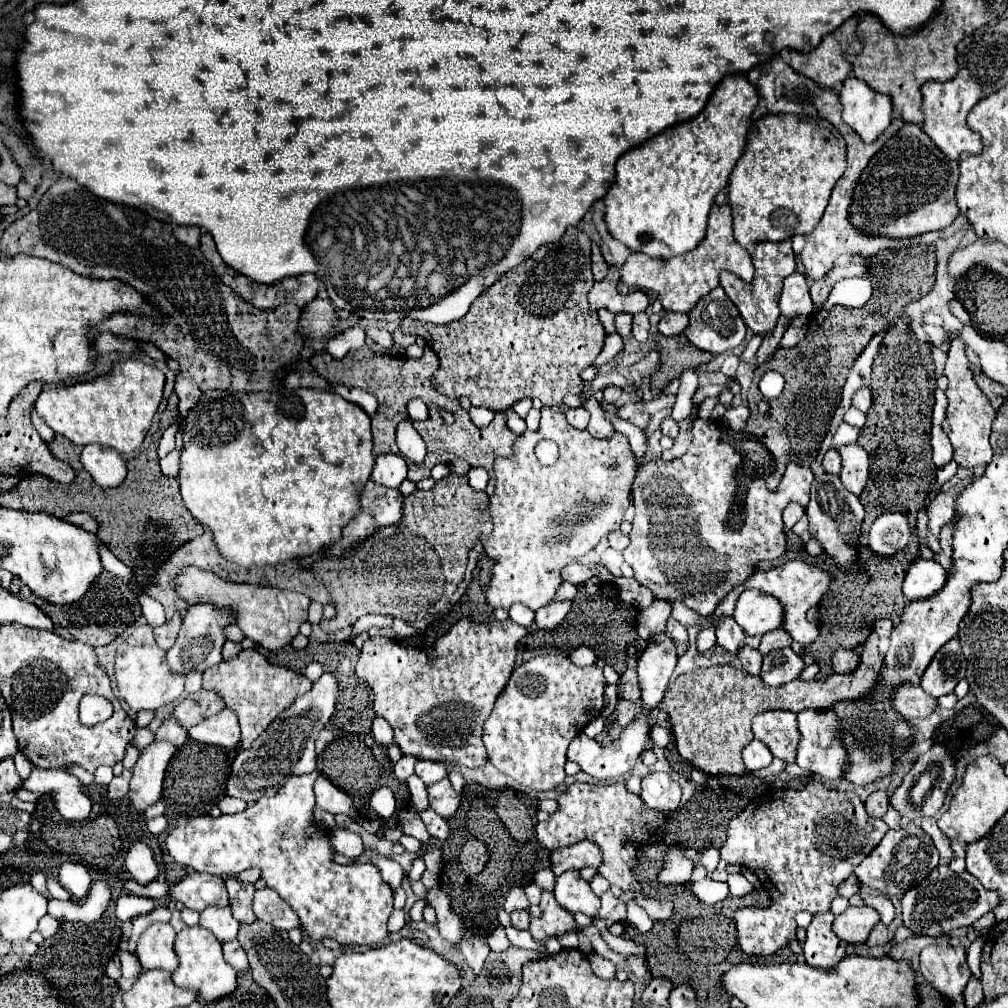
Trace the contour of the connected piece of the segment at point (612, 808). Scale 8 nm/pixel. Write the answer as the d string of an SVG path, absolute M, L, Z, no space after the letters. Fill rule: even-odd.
M574 782L568 788L568 792L562 794L558 804L560 804L558 812L554 812L546 822L538 822L536 826L538 842L552 852L560 846L590 840L602 850L602 866L598 868L598 872L610 884L620 886L622 890L640 890L640 884L632 874L638 848L630 848L626 846L626 842L634 840L636 846L648 846L656 840L662 840L666 818L658 816L658 812L650 814L646 804L642 804L642 798L630 794L622 782L616 784Z

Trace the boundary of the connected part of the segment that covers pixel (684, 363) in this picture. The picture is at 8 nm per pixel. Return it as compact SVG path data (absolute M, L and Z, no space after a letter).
M656 334L656 348L660 352L660 370L652 376L652 390L662 392L674 378L680 378L684 370L694 370L700 364L710 362L714 356L694 348L684 334L662 336Z

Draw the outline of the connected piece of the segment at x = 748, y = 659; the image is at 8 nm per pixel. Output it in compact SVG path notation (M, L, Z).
M742 648L740 654L738 654L738 660L742 662L744 670L752 676L760 676L760 668L762 668L762 654L758 650L752 650L752 648Z

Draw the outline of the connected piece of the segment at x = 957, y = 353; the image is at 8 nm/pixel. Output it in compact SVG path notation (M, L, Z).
M961 339L951 343L946 360L944 374L950 382L948 386L948 414L942 422L944 432L948 434L952 446L954 446L954 460L964 468L976 468L980 464L988 464L992 460L992 448L990 448L990 428L996 416L996 410L990 406L990 400L980 392L980 388L972 380L972 372L968 370L968 358L965 354L966 345Z

